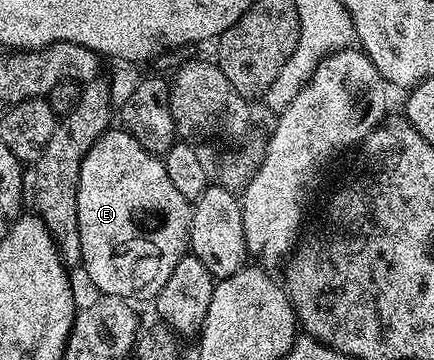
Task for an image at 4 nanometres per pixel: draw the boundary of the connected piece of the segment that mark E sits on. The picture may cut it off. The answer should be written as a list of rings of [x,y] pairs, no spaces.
[[[122,127],[104,132],[85,154],[77,182],[77,226],[81,234],[81,268],[87,271],[96,293],[132,298],[146,288],[157,290],[173,274],[173,266],[188,255],[191,242],[191,206],[165,174],[162,159],[145,150]]]

